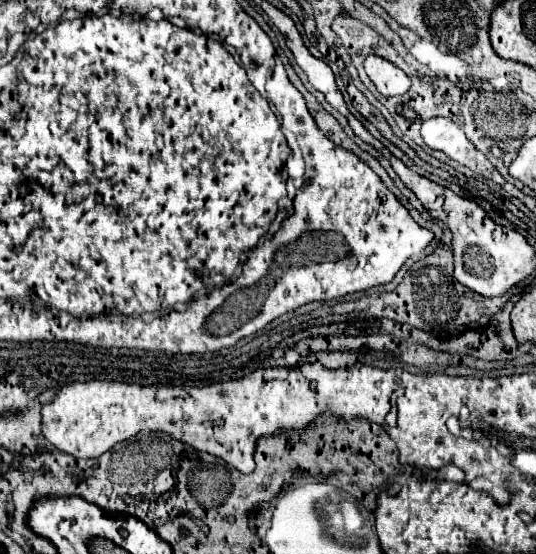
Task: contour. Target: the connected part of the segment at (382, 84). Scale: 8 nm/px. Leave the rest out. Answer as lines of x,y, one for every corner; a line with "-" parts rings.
368,55
364,59
364,71
370,77
370,81
374,83
374,87
386,97
402,95
410,89
408,75
378,55

